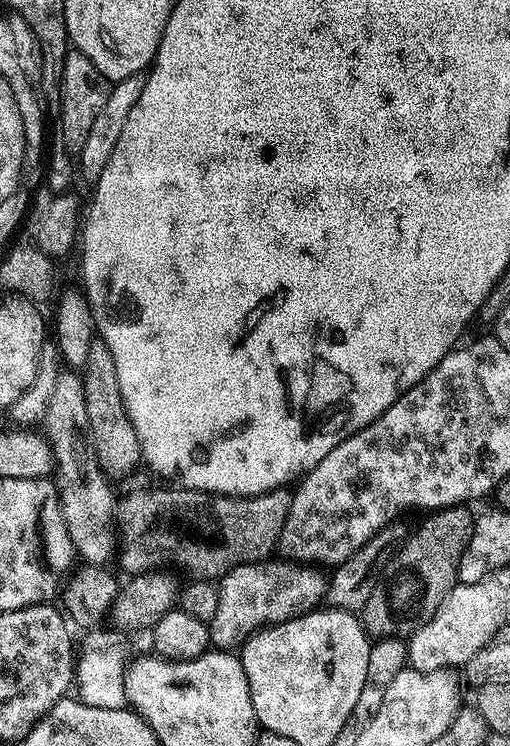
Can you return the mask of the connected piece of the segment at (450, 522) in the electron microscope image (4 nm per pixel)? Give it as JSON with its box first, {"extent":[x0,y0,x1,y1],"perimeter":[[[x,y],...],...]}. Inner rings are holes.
{"extent":[362,506,474,638],"perimeter":[[[468,506],[447,507],[430,515],[432,517],[421,526],[420,533],[417,536],[409,535],[403,547],[395,553],[397,556],[392,564],[392,584],[396,588],[373,587],[370,598],[362,611],[362,623],[373,637],[392,638],[397,634],[404,634],[400,632],[406,631],[407,633],[427,623],[435,614],[439,604],[458,580],[460,555],[466,550],[468,539],[472,536],[474,512],[471,512],[470,508]]]}

